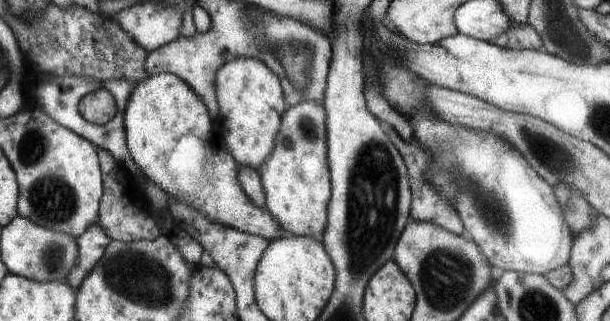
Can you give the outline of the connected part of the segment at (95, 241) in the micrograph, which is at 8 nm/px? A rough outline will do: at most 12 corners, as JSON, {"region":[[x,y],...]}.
{"region":[[98,224],[76,240],[77,263],[64,282],[74,290],[92,272],[110,244]]}

